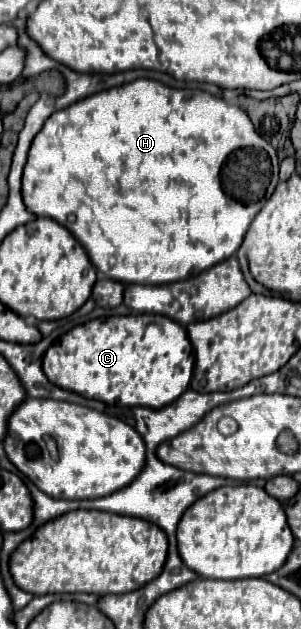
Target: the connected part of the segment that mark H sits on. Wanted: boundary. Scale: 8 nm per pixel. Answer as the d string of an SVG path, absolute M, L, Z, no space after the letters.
M140 78L78 100L76 104L54 112L54 116L46 120L28 152L28 162L22 176L22 198L26 210L30 210L32 214L54 218L64 228L68 228L78 238L78 242L82 242L96 270L100 270L108 278L126 284L168 284L196 276L198 272L230 258L240 248L250 222L266 204L268 196L272 196L278 184L278 164L280 162L276 150L254 130L254 124L242 108L226 104L222 98L216 98L204 90L178 90L156 80Z

